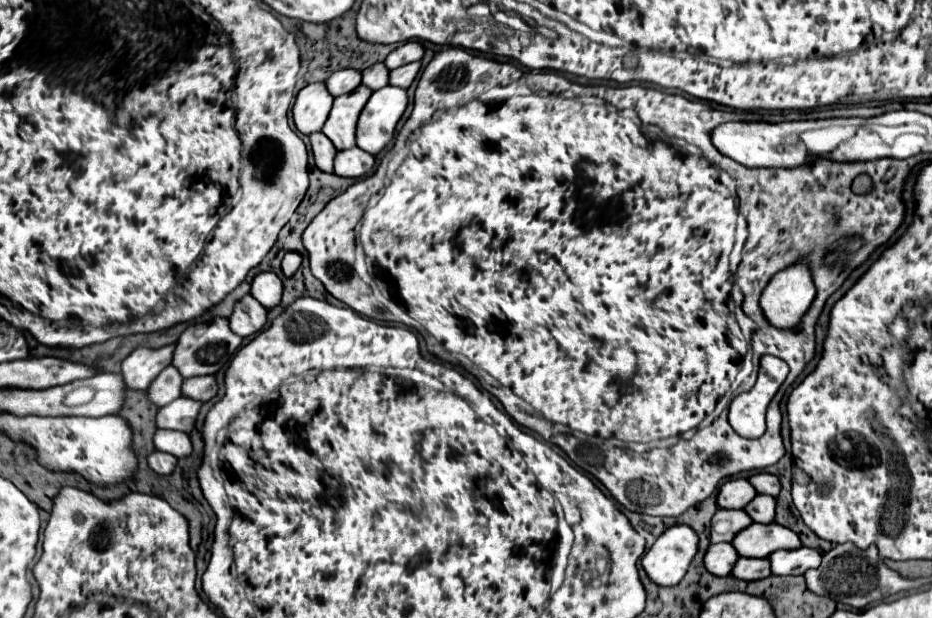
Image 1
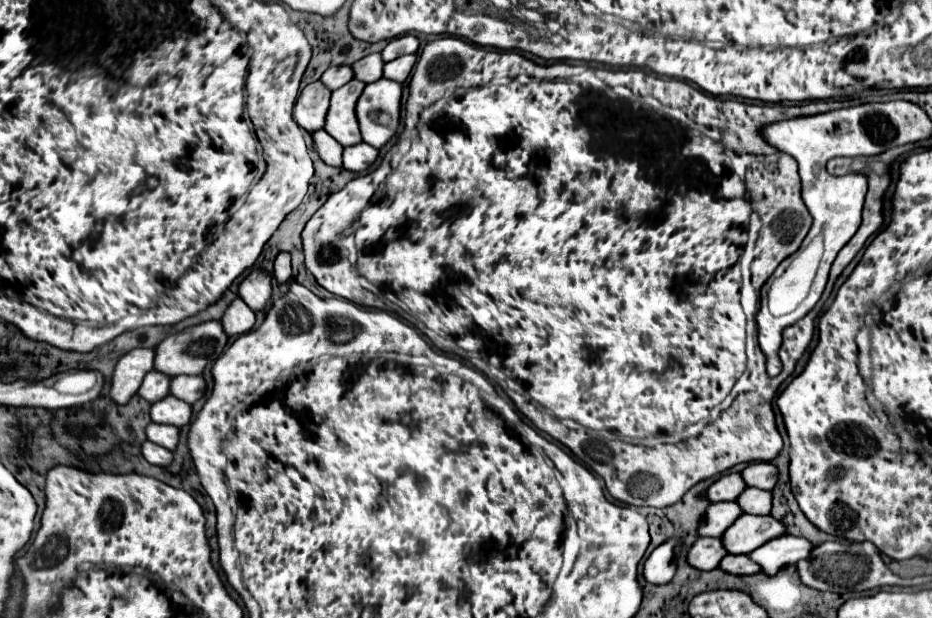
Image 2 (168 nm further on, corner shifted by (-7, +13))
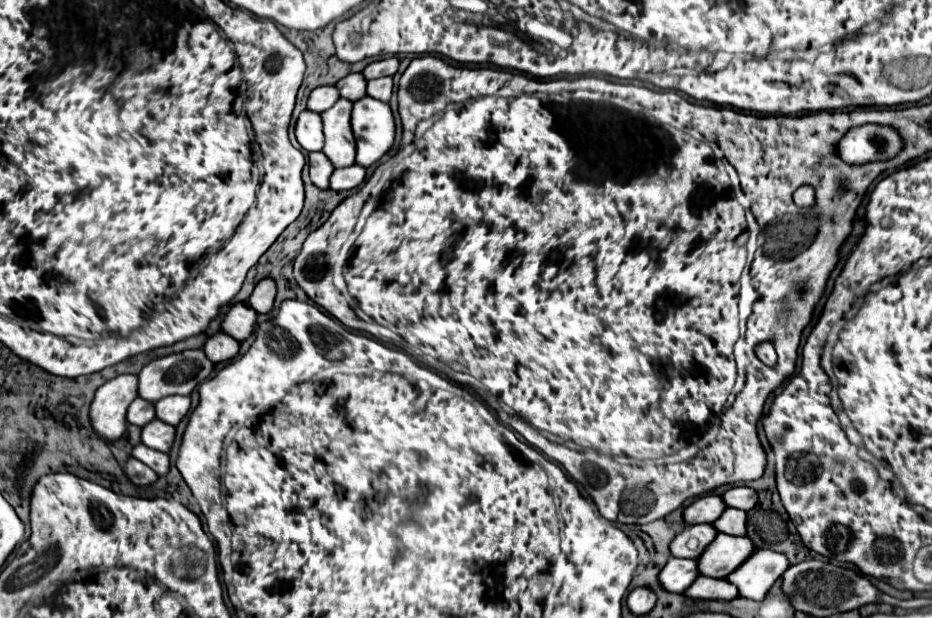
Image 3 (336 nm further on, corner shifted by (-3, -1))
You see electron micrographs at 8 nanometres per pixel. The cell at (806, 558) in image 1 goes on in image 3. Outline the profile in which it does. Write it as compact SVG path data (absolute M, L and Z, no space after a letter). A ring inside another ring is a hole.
M756 549L750 559L746 559L736 571L732 571L726 581L738 587L738 595L762 601L774 581L788 569L786 557L770 549Z

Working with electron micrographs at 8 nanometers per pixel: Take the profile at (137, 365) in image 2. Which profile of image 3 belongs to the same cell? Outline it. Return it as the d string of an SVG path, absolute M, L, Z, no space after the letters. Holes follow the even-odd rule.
M118 375L106 381L90 405L90 423L94 433L106 443L118 441L126 431L126 409L138 397L138 377Z

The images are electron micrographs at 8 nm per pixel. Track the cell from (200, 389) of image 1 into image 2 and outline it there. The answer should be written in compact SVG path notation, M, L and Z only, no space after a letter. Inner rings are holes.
M178 375L170 383L170 393L182 401L196 403L206 393L206 381L202 375Z

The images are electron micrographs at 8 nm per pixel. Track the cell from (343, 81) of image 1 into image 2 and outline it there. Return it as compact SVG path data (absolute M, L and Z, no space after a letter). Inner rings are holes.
M336 65L336 67L330 67L324 71L324 75L320 77L320 81L330 89L338 89L342 85L346 85L350 79L354 77L354 71L350 65Z

